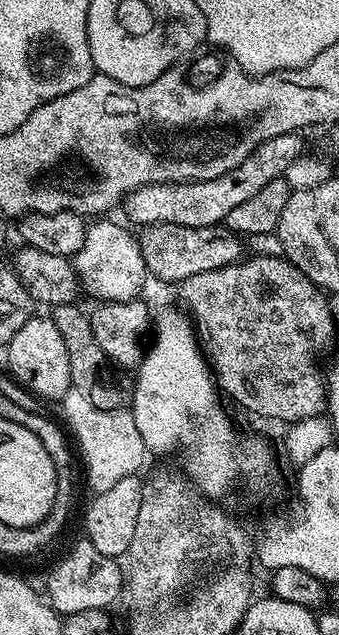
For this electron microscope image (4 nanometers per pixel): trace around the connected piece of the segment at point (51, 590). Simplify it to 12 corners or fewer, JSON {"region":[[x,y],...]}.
{"region":[[79,540],[46,578],[62,616],[105,611],[124,590],[115,559]]}

